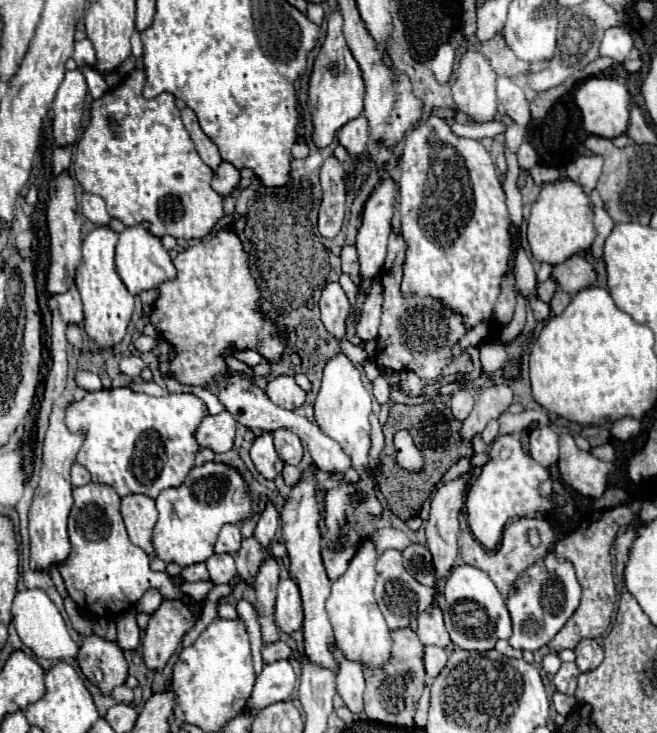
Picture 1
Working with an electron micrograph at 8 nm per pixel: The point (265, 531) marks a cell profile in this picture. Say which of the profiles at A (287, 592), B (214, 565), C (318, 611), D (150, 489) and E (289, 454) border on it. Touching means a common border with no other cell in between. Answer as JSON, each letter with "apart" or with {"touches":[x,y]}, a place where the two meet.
{"A":"apart","B":"apart","C":{"touches":[280,521]},"D":"apart","E":"apart"}

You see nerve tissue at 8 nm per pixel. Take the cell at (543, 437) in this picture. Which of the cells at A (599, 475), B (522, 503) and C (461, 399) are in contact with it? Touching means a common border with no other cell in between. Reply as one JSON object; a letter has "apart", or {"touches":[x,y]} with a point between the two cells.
{"A":{"touches":[558,449]},"B":{"touches":[537,461]},"C":"apart"}

